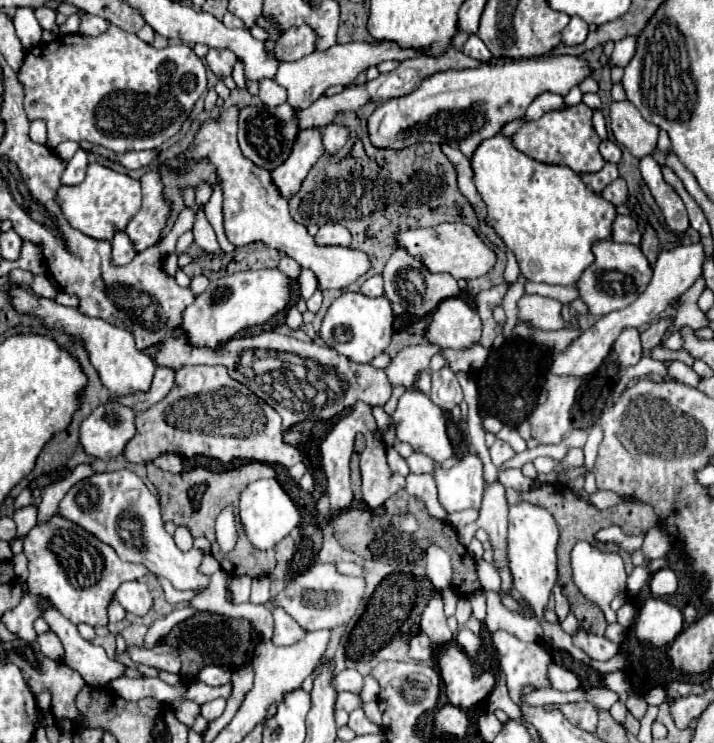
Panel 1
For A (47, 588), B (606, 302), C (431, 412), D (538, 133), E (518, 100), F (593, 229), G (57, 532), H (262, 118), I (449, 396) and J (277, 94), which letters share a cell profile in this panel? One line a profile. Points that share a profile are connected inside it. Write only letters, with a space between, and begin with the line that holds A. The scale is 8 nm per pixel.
A G
B
C
D
E
F
H
I
J

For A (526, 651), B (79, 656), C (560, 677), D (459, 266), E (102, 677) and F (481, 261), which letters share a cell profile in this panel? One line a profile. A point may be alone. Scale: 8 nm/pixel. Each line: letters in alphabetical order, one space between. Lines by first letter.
A
B E
C
D F

